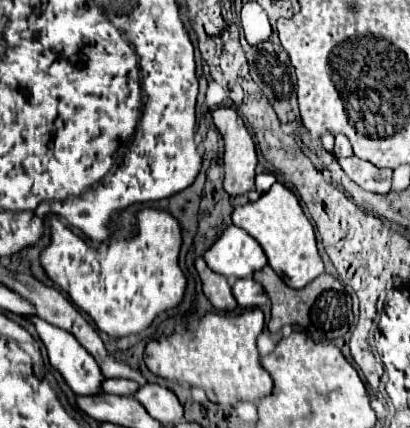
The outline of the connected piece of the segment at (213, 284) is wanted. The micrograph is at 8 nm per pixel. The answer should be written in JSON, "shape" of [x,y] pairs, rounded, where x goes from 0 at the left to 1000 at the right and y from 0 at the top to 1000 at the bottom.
{"shape":[[[483,600],[483,605],[473,610],[473,624],[478,624],[483,643],[488,643],[493,680],[498,680],[498,689],[507,694],[507,703],[522,713],[522,722],[532,722],[532,727],[556,727],[556,731],[571,727],[571,722],[576,722],[576,699],[566,694],[566,680],[561,680],[561,671],[556,671],[551,647],[532,643],[532,638],[517,638],[517,633],[502,624],[502,614],[498,614],[493,600]]]}

